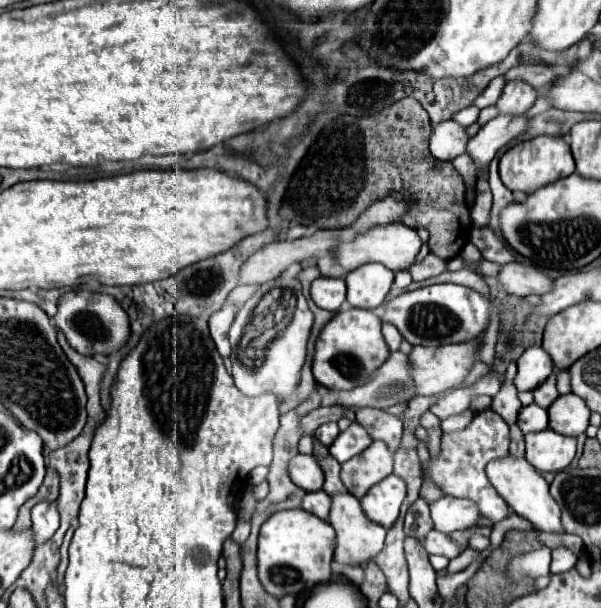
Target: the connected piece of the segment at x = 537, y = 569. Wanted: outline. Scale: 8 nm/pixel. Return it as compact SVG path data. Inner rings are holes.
M541 547L537 551L517 555L515 559L511 559L511 565L507 567L507 573L515 581L519 581L519 579L523 579L527 575L537 579L537 577L549 573L549 563L551 563L551 549Z

